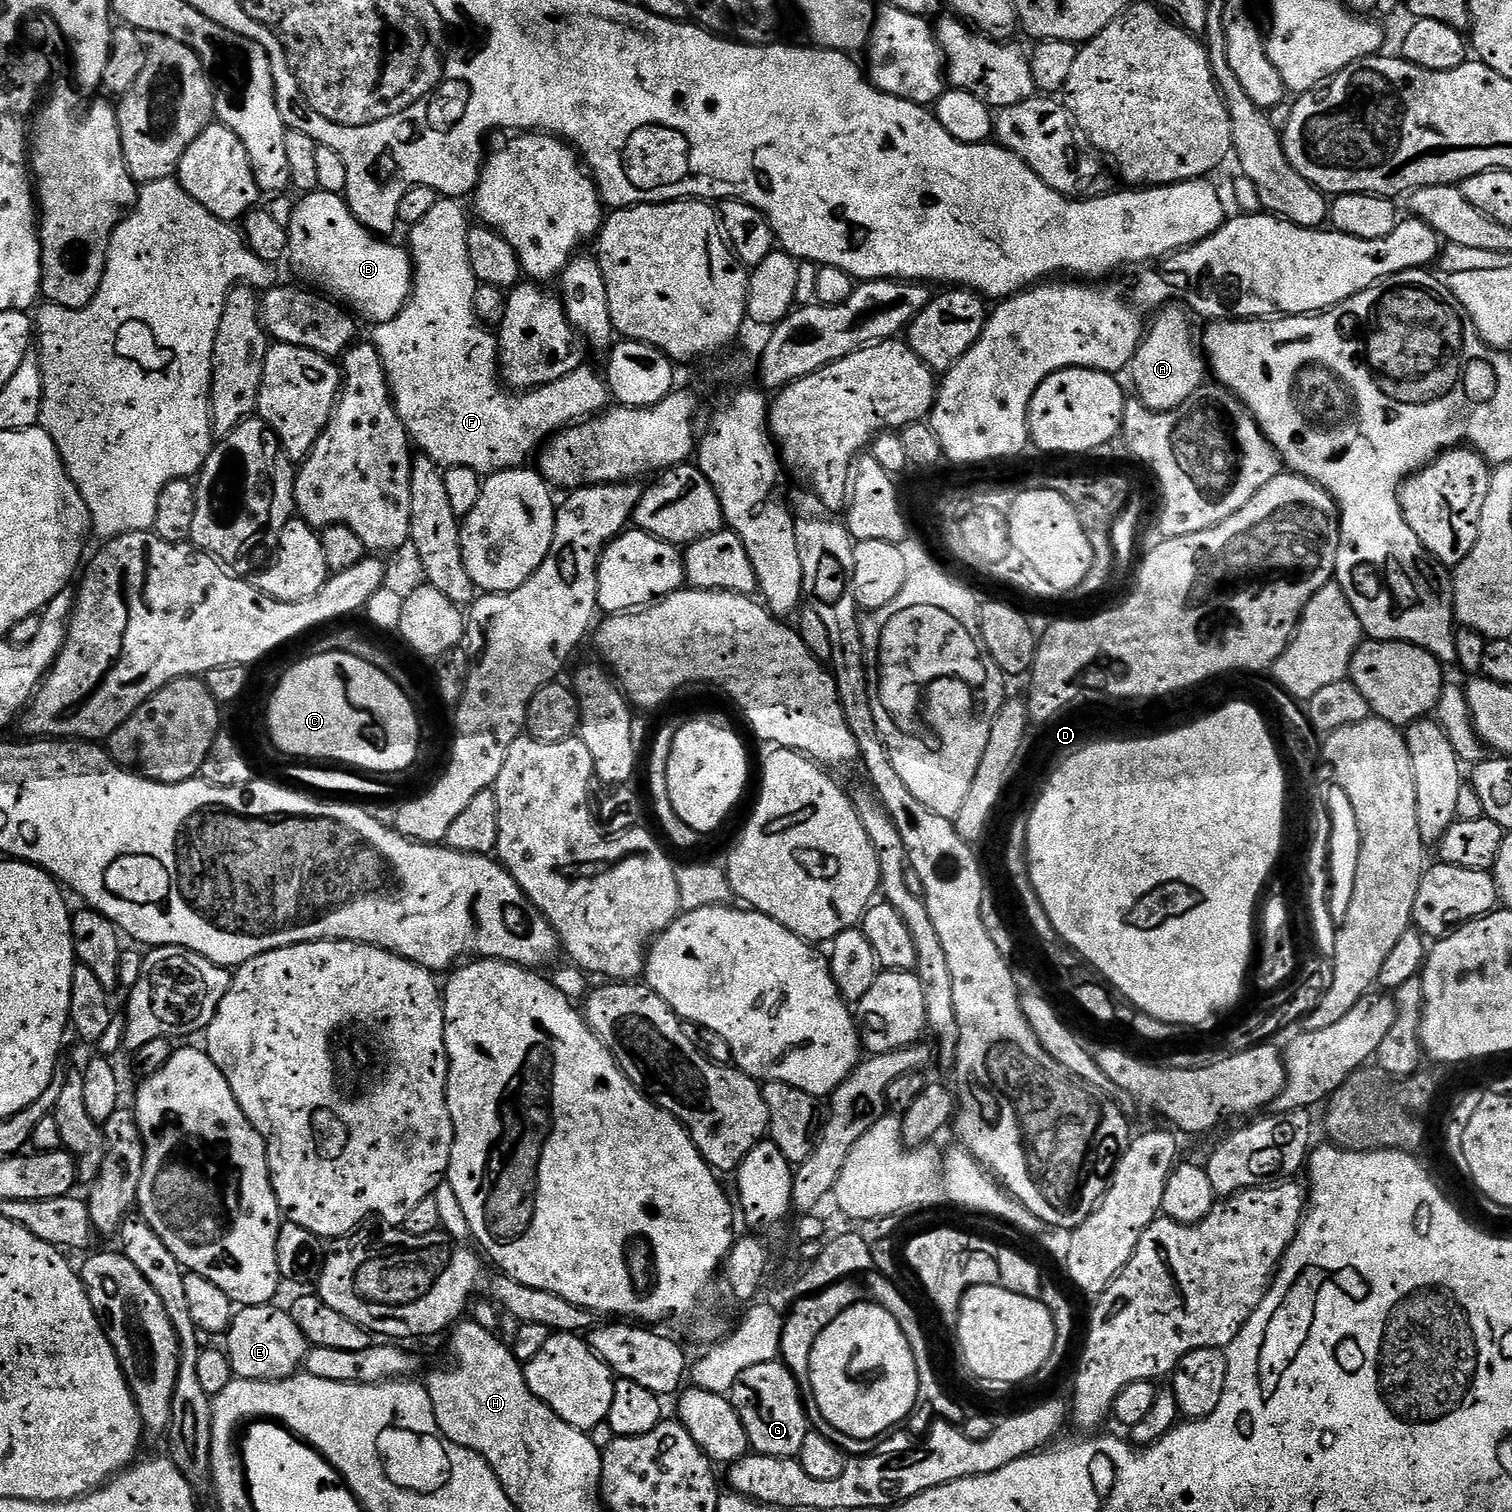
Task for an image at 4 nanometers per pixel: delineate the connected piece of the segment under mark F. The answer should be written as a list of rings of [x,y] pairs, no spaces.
[[[438,198],[434,202],[434,206],[428,213],[422,217],[422,222],[411,225],[406,241],[407,247],[410,249],[412,257],[412,295],[408,297],[408,303],[404,305],[404,309],[396,315],[394,319],[385,324],[377,324],[371,329],[372,336],[370,342],[378,350],[378,354],[382,358],[382,366],[386,370],[386,378],[388,379],[388,389],[392,391],[392,403],[396,406],[398,418],[404,424],[404,428],[408,431],[408,435],[415,447],[419,449],[423,455],[431,458],[437,466],[444,468],[453,468],[454,466],[470,466],[470,470],[481,474],[491,474],[494,472],[504,472],[508,468],[519,468],[529,463],[528,459],[533,459],[534,453],[549,438],[556,435],[557,432],[583,421],[585,418],[591,418],[607,409],[610,404],[610,393],[603,375],[600,376],[594,369],[589,366],[582,366],[578,370],[574,370],[570,374],[566,374],[566,378],[562,378],[558,382],[550,382],[544,384],[540,388],[529,388],[527,390],[509,390],[502,383],[502,369],[498,363],[498,340],[495,335],[492,336],[487,327],[481,324],[476,318],[474,310],[474,294],[478,287],[478,281],[474,270],[470,266],[470,250],[466,250],[466,238],[470,221],[464,213],[464,208],[459,199],[456,198]]]

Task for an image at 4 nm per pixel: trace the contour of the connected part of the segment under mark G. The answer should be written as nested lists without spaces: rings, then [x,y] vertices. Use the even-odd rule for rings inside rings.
[[[775,1359],[750,1366],[750,1370],[742,1370],[742,1374],[738,1374],[738,1382],[734,1382],[730,1399],[738,1418],[742,1418],[742,1426],[746,1426],[748,1443],[753,1453],[761,1456],[799,1457],[810,1425],[808,1413],[800,1400],[796,1377],[784,1363]]]

